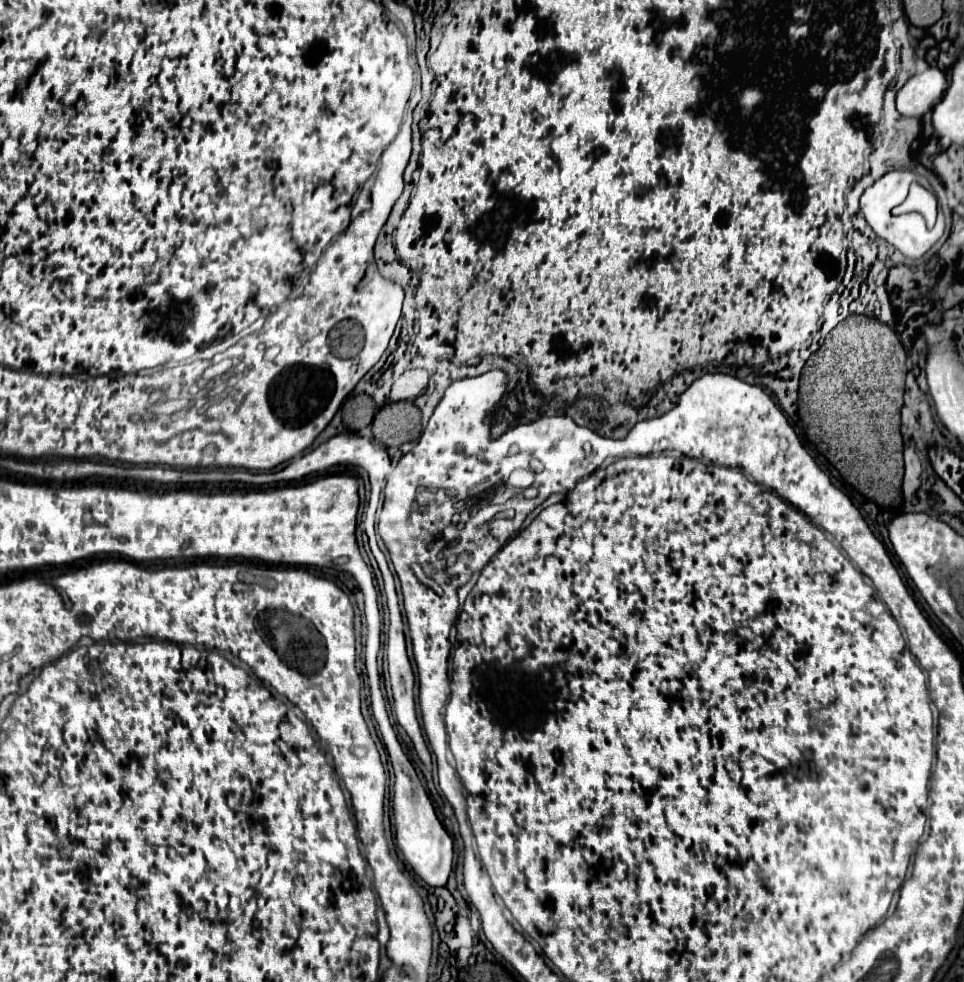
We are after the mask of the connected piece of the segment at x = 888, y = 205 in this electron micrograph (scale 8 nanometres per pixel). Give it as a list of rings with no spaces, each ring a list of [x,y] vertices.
[[[892,170],[888,174],[884,174],[880,180],[876,180],[860,198],[860,210],[864,212],[866,222],[872,226],[872,230],[882,240],[896,246],[908,258],[920,258],[922,254],[926,254],[940,240],[940,236],[944,232],[940,224],[934,226],[932,230],[928,230],[924,218],[896,218],[890,214],[890,210],[906,198],[908,186],[910,186],[910,182],[914,182],[914,178],[916,178],[916,174],[910,170]]]

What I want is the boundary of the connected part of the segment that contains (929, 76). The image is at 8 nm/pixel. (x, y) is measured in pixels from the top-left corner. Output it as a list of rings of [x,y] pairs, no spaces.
[[[926,68],[924,72],[914,74],[898,92],[896,108],[902,116],[922,118],[934,108],[948,88],[946,74],[940,68]]]

